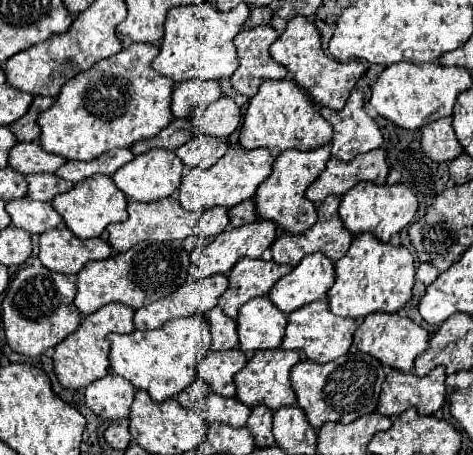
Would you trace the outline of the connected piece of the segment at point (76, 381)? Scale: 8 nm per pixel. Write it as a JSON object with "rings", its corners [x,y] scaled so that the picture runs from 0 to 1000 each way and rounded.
{"rings":[[[233,666],[203,688],[186,692],[173,701],[169,719],[148,732],[123,763],[114,763],[114,820],[127,837],[131,851],[140,855],[173,855],[186,851],[195,837],[216,833],[233,820],[233,798],[228,798],[228,771],[233,771],[233,749],[224,745],[233,732],[279,732],[283,727],[283,679],[254,670],[254,666]]]}

